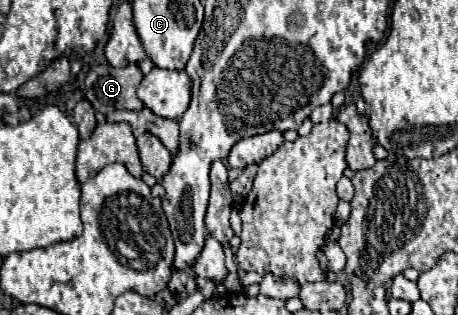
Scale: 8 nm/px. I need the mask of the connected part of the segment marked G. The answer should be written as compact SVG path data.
M101 64L87 74L85 96L93 108L103 114L113 110L141 110L143 102L135 94L141 78L143 74L137 64L129 64L125 68Z

